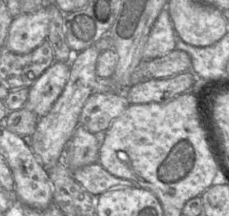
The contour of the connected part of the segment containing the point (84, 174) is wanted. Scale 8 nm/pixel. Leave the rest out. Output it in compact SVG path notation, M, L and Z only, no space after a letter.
M96 162L73 171L74 179L91 195L98 197L103 192L116 186L137 187L133 181L110 174Z

